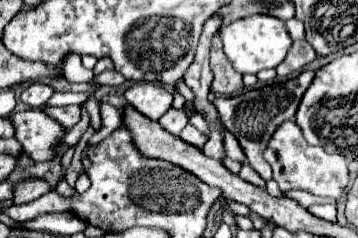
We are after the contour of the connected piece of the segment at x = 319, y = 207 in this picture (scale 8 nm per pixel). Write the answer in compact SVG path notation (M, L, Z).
M314 204L308 210L318 218L324 218L328 222L336 222L336 206L334 204Z

